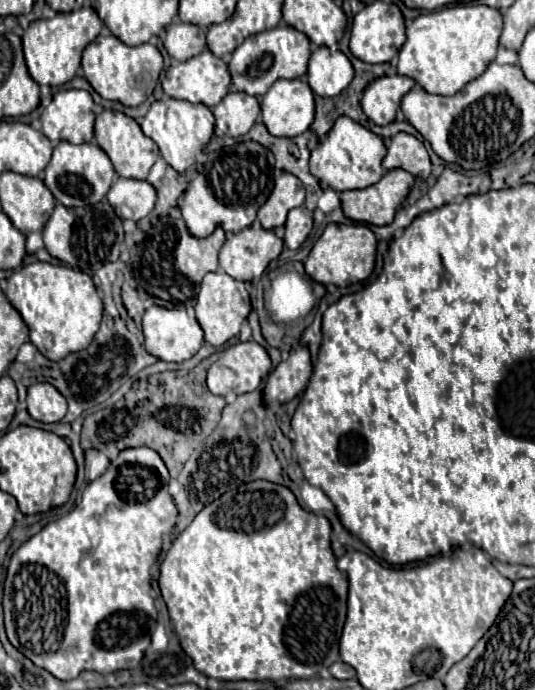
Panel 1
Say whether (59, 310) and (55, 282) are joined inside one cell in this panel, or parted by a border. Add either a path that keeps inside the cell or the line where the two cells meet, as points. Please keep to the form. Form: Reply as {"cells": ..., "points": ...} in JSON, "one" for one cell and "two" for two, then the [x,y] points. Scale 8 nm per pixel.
{"cells":"one","points":[[58,295]]}

